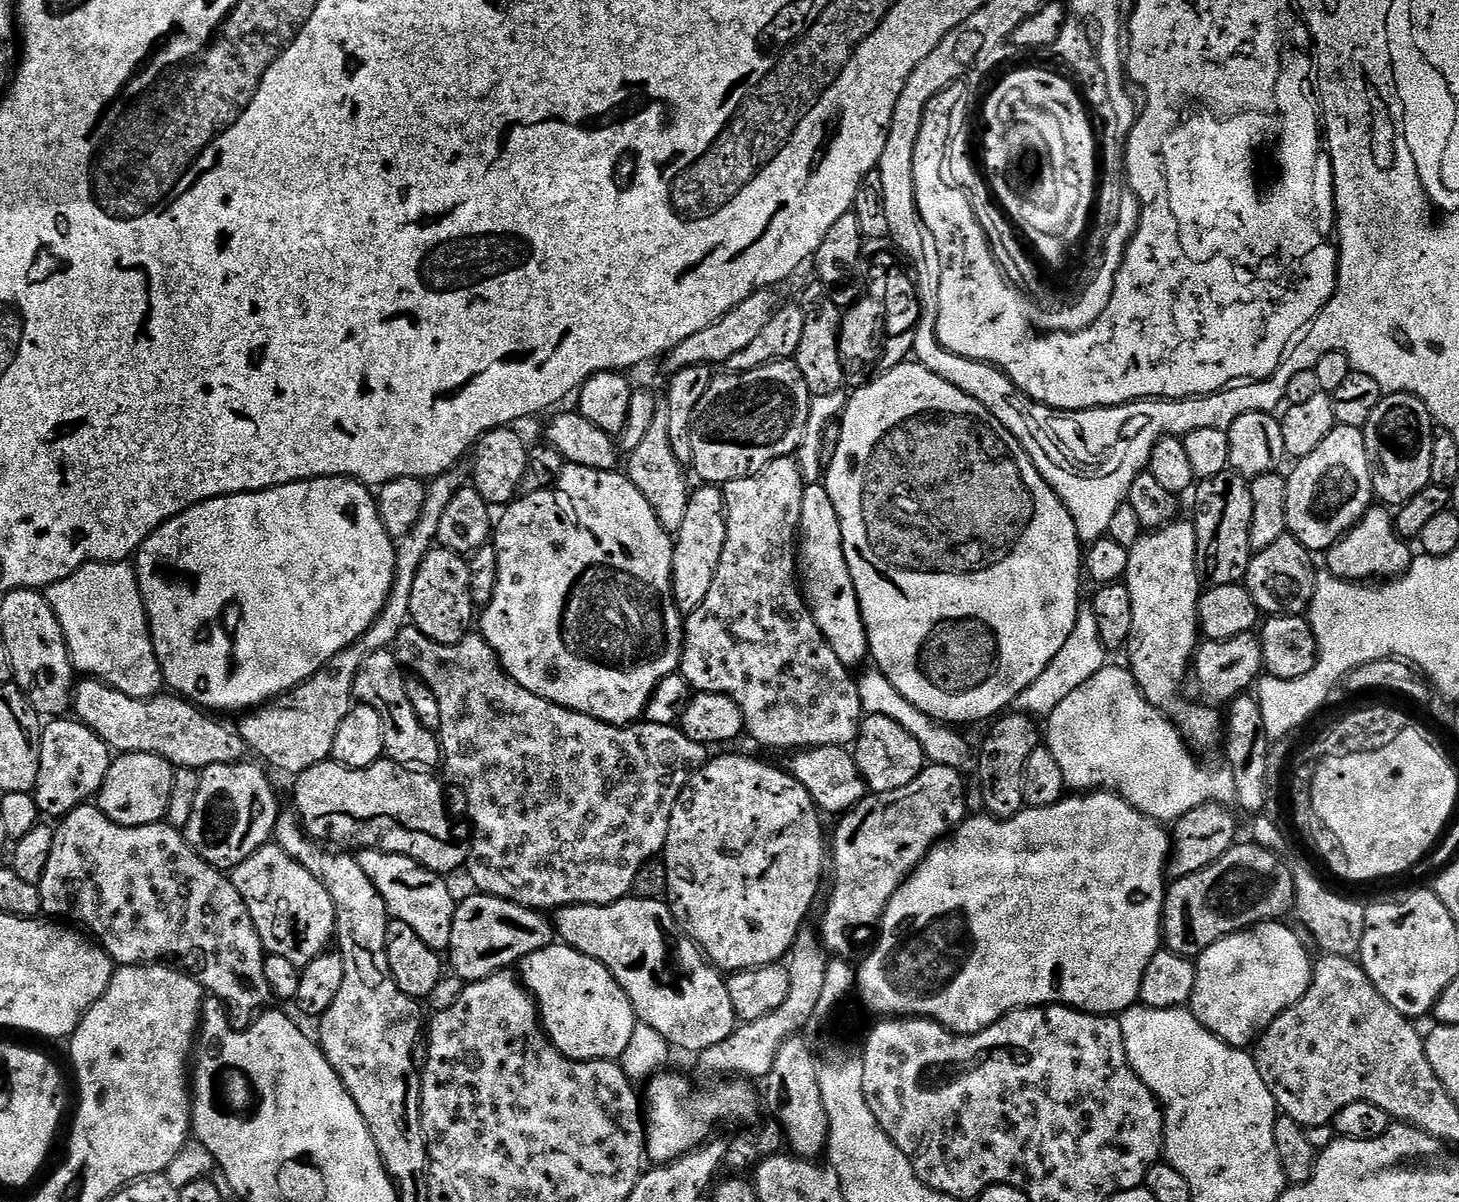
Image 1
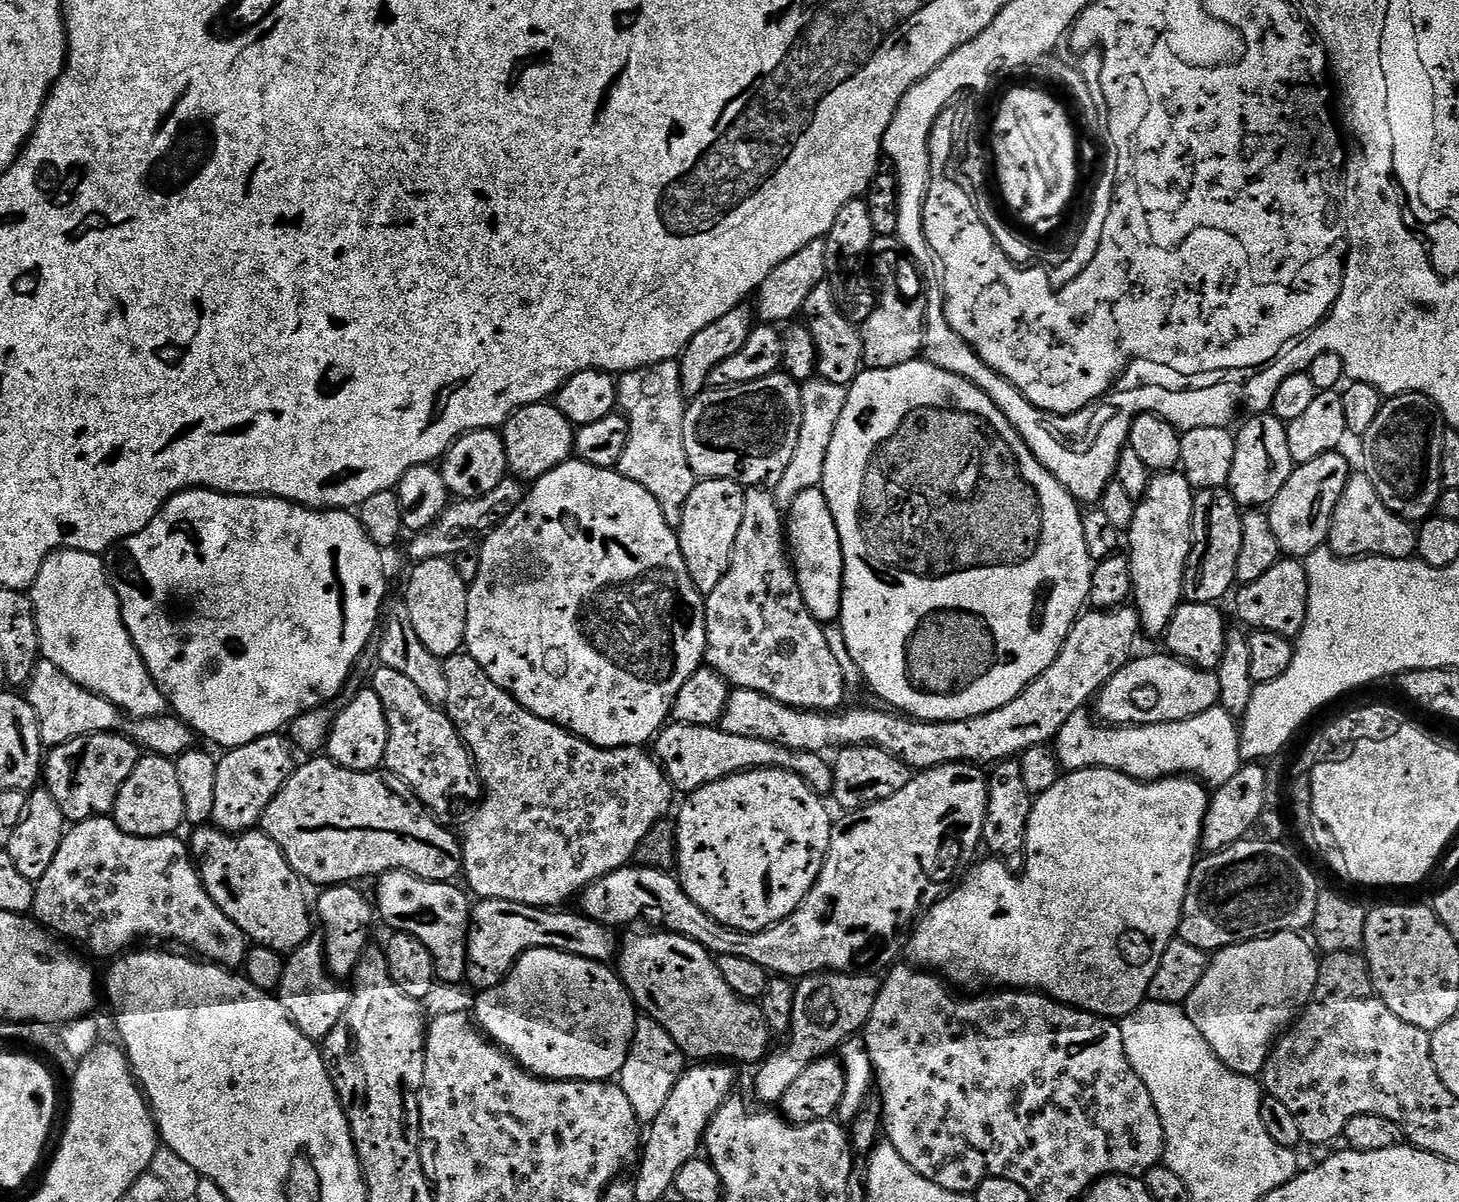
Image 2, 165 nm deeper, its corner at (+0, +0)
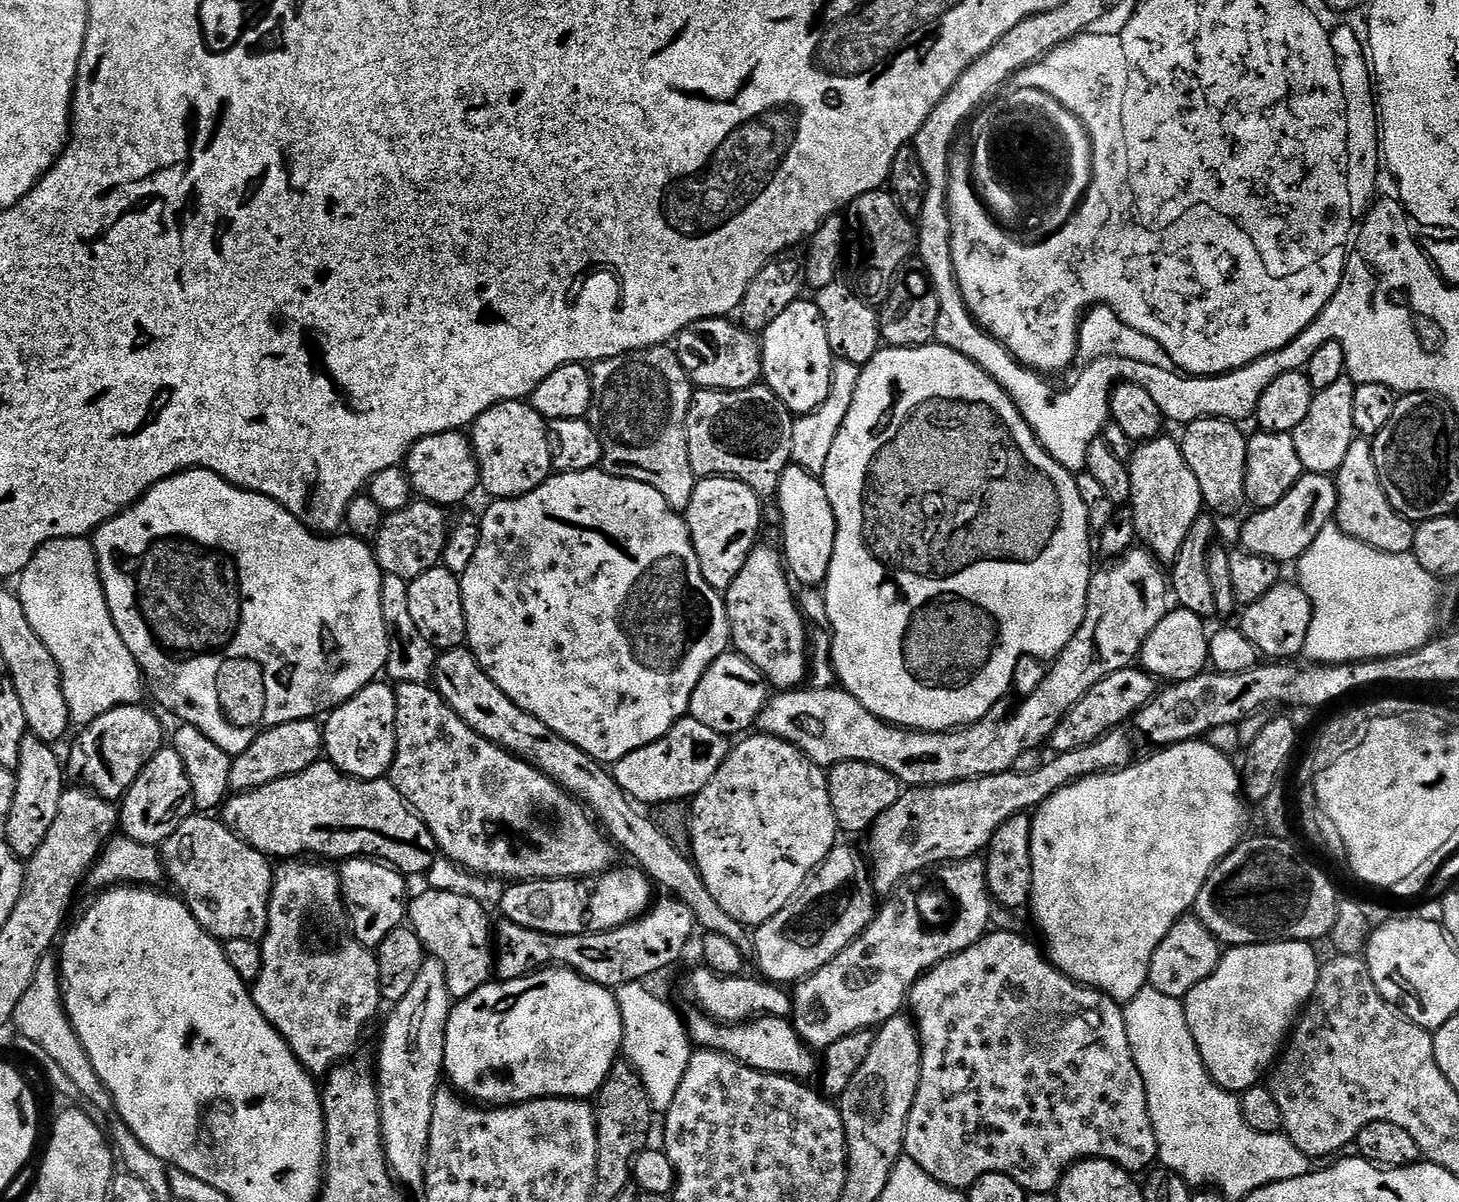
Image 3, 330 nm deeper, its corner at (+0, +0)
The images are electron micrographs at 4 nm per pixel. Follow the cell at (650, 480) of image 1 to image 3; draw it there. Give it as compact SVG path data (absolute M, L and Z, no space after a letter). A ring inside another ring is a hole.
M671 347L643 348L620 356L595 361L592 374L592 401L586 417L602 442L602 468L612 476L654 486L668 505L678 513L690 506L698 477L692 473L688 453L688 407L692 404L694 385L682 362Z

